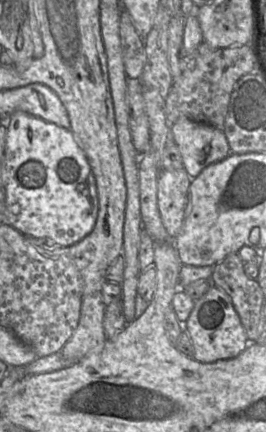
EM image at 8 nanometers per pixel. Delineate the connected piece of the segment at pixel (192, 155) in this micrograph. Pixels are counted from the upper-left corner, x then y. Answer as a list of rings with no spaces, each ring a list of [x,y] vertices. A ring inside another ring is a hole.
[[[180,118],[171,125],[171,131],[184,169],[191,179],[195,179],[207,166],[231,154],[223,129]]]

